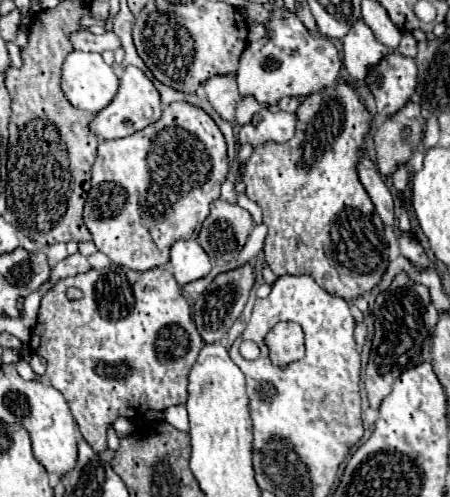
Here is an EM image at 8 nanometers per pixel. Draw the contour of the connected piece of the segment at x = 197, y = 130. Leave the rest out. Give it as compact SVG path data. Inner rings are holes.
M183 100L173 102L165 106L163 116L155 124L143 128L141 132L117 140L99 142L97 160L93 164L91 190L87 194L83 210L85 226L93 234L95 246L103 254L107 254L111 262L139 272L161 266L173 273L170 264L170 248L173 242L195 240L199 236L201 224L209 214L209 204L219 198L219 188L227 172L227 144L213 118L199 106ZM149 228L159 228L159 234L151 236Z

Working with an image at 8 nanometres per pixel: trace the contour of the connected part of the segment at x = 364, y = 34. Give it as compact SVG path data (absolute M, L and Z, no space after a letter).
M359 18L343 38L345 68L353 80L361 82L361 86L365 86L367 66L377 64L377 60L381 60L381 56L387 56L387 54L389 54L389 48L375 38L375 34L363 22L363 18Z

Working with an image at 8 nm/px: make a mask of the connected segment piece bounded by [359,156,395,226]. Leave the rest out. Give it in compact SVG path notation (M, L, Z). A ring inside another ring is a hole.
M365 156L359 162L359 178L361 184L365 186L367 194L371 196L373 204L375 204L375 212L381 216L385 226L395 226L395 200L391 190L387 188L387 184L383 182L383 178L379 176L379 172L375 170L373 162Z

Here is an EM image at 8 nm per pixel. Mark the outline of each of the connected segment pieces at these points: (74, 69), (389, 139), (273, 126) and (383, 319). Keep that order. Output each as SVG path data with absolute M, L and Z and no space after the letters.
M73 50L71 54L67 54L65 64L63 64L61 88L63 88L65 96L67 96L67 100L75 108L87 110L91 114L97 114L99 110L103 110L115 98L117 88L119 88L119 78L115 76L113 68L109 64L105 64L105 60L101 58L101 54Z
M407 102L399 112L389 116L375 132L377 166L383 176L391 176L397 166L405 166L423 134L421 108L415 102Z
M267 108L259 110L259 124L245 124L239 132L239 142L245 144L263 144L267 140L287 142L295 132L295 114L291 112L269 112Z
M399 272L391 286L377 294L375 304L371 308L375 320L375 334L373 334L373 348L365 370L365 388L369 396L369 404L379 408L381 400L391 392L391 384L405 366L419 366L429 358L431 340L429 330L425 326L425 314L429 306L429 290L423 284L413 282L405 272Z

